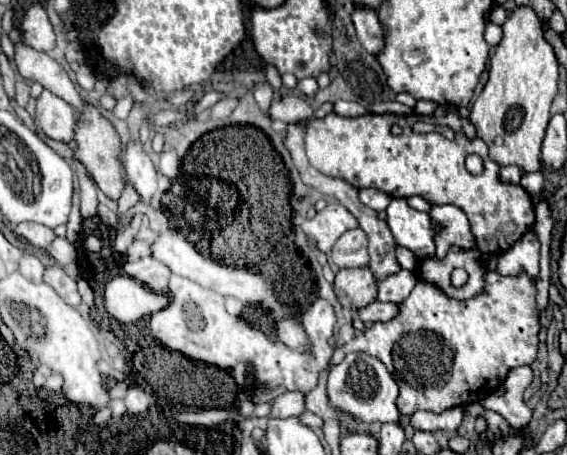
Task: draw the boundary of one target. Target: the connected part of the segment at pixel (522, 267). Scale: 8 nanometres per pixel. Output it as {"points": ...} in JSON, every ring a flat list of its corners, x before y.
{"points":[[531,229,509,251,499,255,495,271,505,277,515,277,525,273,531,277,531,281,537,281,539,257,541,257,541,241,537,233]]}

